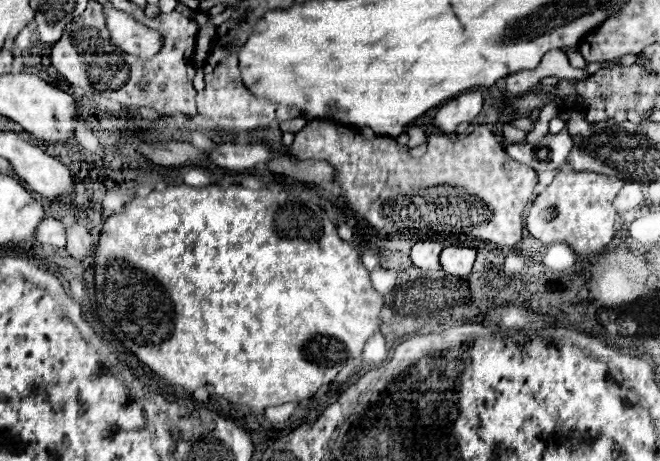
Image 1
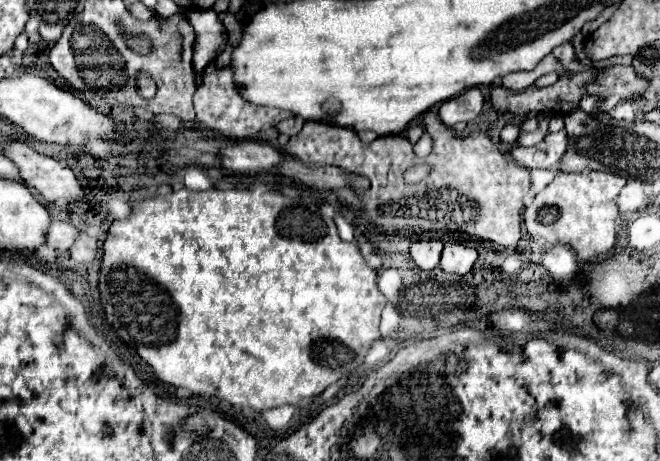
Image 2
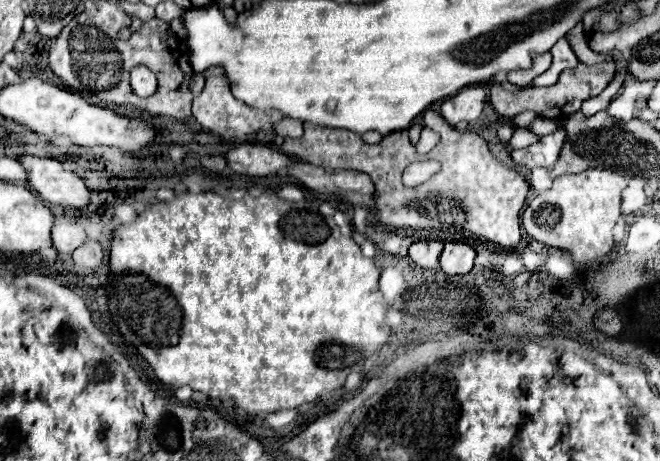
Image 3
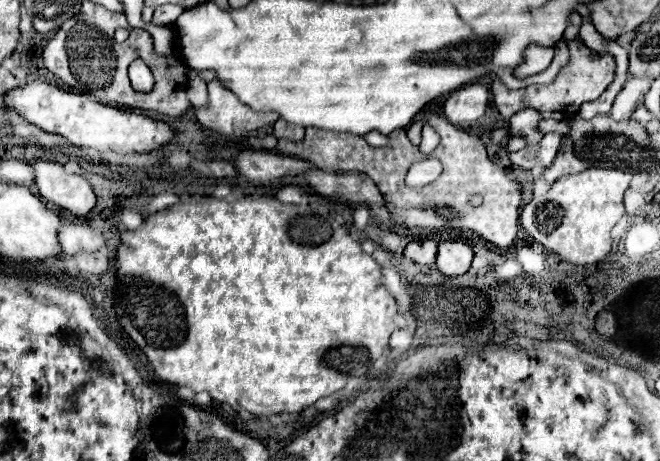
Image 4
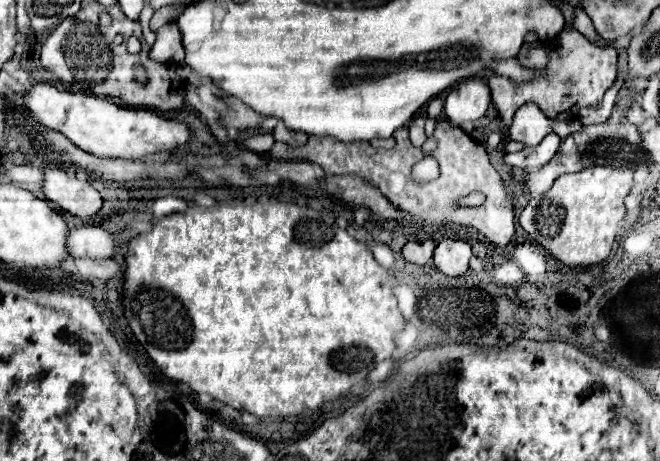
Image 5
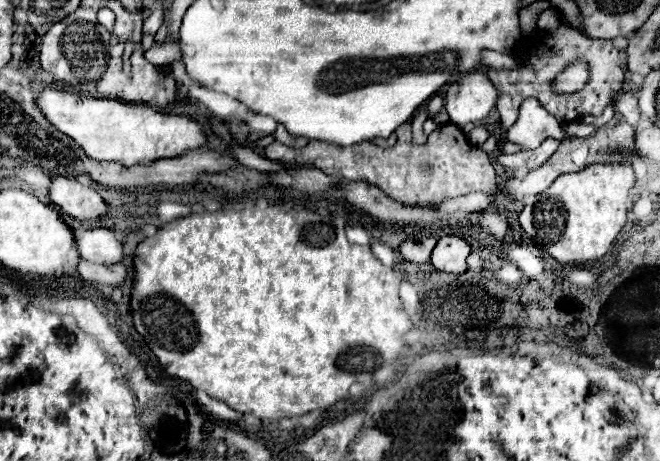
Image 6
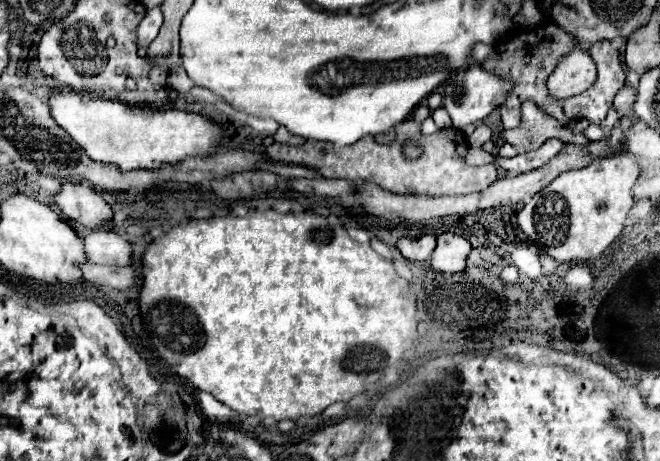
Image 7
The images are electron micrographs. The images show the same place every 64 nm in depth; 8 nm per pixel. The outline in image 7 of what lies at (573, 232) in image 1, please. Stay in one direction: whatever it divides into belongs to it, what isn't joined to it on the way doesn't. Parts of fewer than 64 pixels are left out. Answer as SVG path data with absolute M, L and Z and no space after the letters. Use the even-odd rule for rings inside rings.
M628 134L622 136L618 152L610 158L590 162L580 170L560 174L546 190L532 196L518 212L518 226L546 254L558 262L598 258L622 232L628 210L632 208L632 186L638 178L638 164L628 146Z

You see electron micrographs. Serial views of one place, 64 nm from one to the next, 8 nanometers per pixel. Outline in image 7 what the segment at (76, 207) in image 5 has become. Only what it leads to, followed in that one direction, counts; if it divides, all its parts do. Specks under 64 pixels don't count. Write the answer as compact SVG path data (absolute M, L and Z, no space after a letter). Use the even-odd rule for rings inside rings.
M66 182L56 194L56 204L68 218L88 228L96 228L104 222L110 222L114 216L110 204L104 202L104 198L92 188L82 184Z

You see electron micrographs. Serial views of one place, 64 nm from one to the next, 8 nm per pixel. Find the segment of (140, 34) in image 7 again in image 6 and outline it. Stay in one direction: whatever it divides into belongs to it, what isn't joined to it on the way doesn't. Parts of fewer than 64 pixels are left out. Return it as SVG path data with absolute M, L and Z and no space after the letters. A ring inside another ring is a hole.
M156 8L156 10L152 10L152 14L144 20L142 32L144 32L144 34L156 34L158 28L162 26L162 22L164 22L164 10Z

